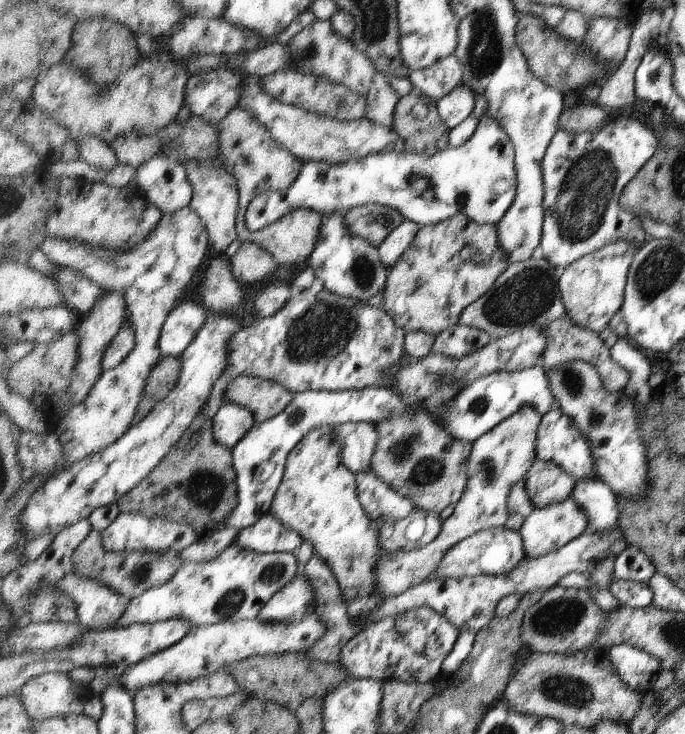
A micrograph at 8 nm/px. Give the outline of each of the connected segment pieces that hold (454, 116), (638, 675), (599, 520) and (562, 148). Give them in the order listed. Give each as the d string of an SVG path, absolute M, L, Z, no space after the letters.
M460 84L437 100L437 111L449 130L457 127L473 114L477 94L469 86Z
M614 645L608 651L621 679L631 689L648 692L662 672L661 660L632 645Z
M576 479L572 498L588 515L586 532L609 533L618 527L618 496L602 479Z
M616 114L604 128L594 133L569 133L559 128L541 162L545 189L544 234L541 236L543 258L554 268L564 268L584 255L589 255L620 239L635 238L640 248L647 239L642 222L630 211L623 209L618 203L618 198L624 186L638 174L638 170L650 160L656 149L660 148L660 144L660 138L652 129L646 128L638 120L619 114Z

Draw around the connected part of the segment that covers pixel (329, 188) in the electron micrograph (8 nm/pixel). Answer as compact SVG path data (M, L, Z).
M487 114L480 116L475 133L458 148L448 147L432 156L406 151L404 153L379 152L345 163L330 164L326 161L303 162L301 174L288 192L262 193L250 203L246 224L251 231L259 231L285 214L296 209L314 209L322 216L336 211L349 211L362 205L379 204L395 208L404 219L421 226L433 225L456 215L464 215L478 224L498 224L508 214L516 199L516 150L513 141L497 120Z

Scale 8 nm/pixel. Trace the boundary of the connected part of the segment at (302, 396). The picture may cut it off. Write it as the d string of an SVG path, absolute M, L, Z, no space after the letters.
M384 387L345 391L306 390L295 394L293 402L284 411L264 423L256 422L252 430L232 449L238 504L229 514L225 526L242 530L256 524L262 516L270 513L274 495L285 471L287 456L310 431L328 425L362 421L377 425L383 420L402 417L422 408L424 406L421 401L398 395Z

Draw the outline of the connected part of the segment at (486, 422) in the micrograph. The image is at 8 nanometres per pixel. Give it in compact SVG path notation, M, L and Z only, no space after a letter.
M540 363L519 371L500 371L477 378L462 388L453 403L443 408L436 422L445 426L458 440L473 443L522 408L531 407L544 416L554 404L554 395Z

